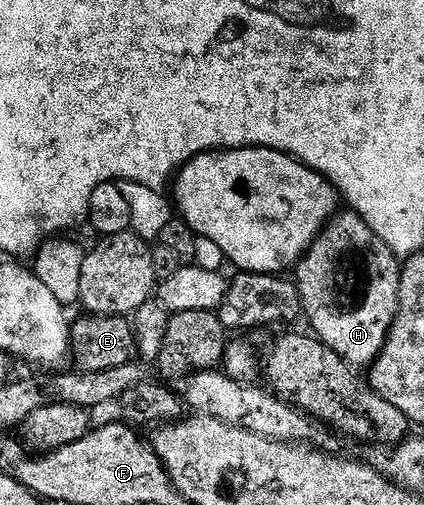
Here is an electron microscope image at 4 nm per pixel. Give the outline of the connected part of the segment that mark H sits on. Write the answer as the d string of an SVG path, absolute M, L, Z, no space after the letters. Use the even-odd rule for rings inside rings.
M352 211L338 212L337 216L321 230L315 243L297 265L295 280L301 295L304 316L318 341L335 351L344 361L354 367L372 366L389 338L399 312L402 262L375 235L362 217ZM352 253L361 253L365 264L365 298L361 305L345 305L341 298L341 264Z

